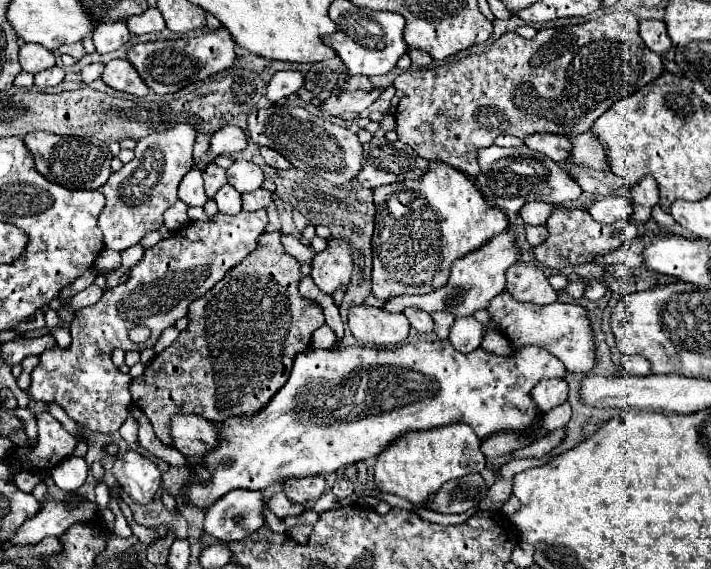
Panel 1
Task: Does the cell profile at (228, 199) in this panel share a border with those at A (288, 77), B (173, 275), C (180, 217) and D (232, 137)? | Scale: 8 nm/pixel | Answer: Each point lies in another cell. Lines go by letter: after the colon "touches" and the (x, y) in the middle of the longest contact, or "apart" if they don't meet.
A: apart
B: touches (230, 214)
C: apart
D: apart

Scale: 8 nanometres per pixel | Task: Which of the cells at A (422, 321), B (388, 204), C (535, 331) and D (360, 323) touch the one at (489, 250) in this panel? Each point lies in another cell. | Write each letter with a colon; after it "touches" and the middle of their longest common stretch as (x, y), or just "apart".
A: touches (417, 307)
B: touches (450, 269)
C: touches (493, 298)
D: touches (392, 311)

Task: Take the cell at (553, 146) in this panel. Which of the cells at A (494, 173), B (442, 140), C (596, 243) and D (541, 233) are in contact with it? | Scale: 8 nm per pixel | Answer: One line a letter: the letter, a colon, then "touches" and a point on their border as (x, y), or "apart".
A: touches (543, 154)
B: touches (546, 132)
C: apart
D: apart

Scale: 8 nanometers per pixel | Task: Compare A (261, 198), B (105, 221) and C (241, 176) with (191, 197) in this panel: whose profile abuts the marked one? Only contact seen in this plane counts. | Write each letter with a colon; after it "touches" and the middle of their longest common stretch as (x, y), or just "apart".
A: apart
B: touches (180, 181)
C: apart

